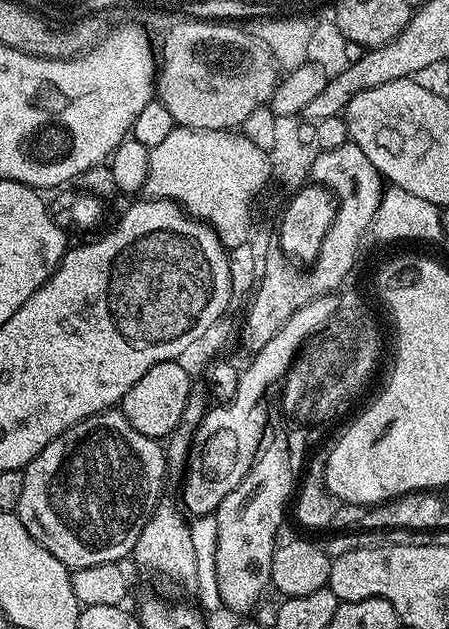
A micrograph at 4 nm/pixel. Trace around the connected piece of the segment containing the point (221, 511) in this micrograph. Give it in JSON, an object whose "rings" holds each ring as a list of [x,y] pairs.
{"rings":[[[277,447],[260,452],[250,471],[225,495],[225,499],[215,510],[213,516],[217,523],[217,591],[223,600],[222,608],[231,613],[247,613],[260,604],[259,596],[268,592],[271,584],[271,560],[275,554],[275,546],[279,528],[283,525],[283,516],[288,516],[289,502],[297,489],[297,479],[291,476],[291,469],[297,473],[300,469],[295,466],[295,461],[287,461],[287,447]]]}

